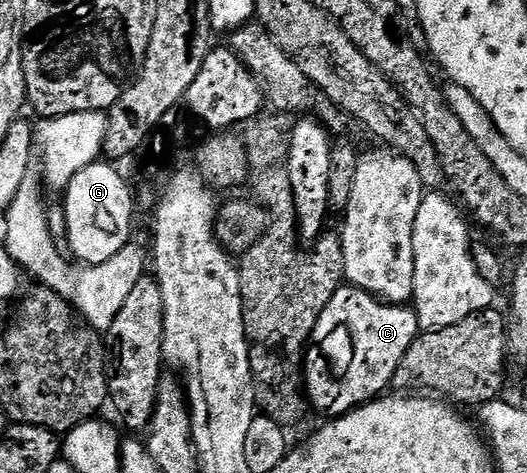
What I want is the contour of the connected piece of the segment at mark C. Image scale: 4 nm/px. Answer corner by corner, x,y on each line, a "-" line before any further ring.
343,283
328,307
320,311
304,350
304,396
309,408
333,419
385,394
391,388
400,359
404,359
419,332
418,316
409,304
383,303
368,291

